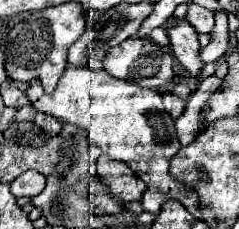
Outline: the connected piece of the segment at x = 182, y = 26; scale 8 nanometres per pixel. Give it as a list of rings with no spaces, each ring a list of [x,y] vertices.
[[[173,19],[173,25],[167,27],[167,37],[173,49],[173,55],[179,59],[179,63],[189,71],[189,75],[197,77],[201,67],[205,65],[199,59],[199,35],[195,33],[193,25],[185,19]]]

